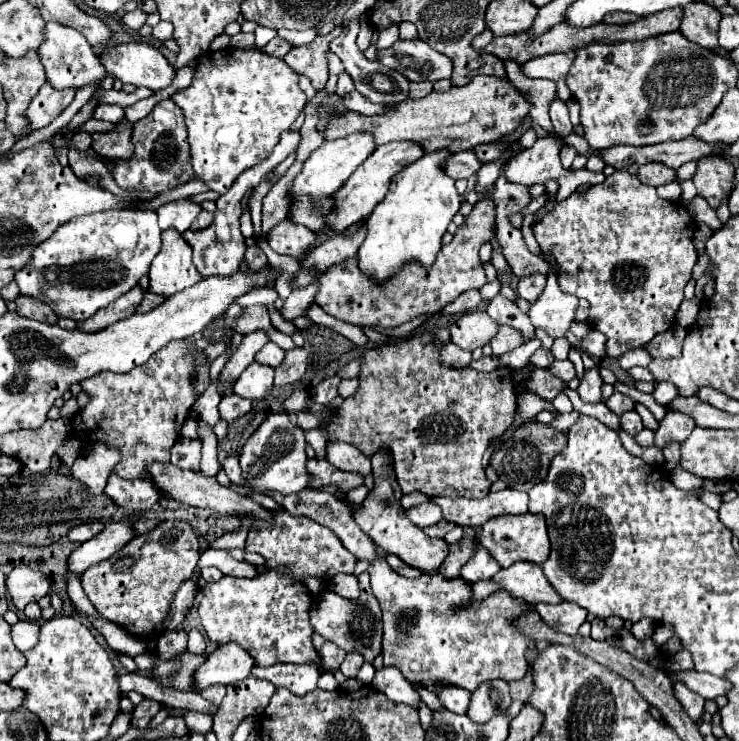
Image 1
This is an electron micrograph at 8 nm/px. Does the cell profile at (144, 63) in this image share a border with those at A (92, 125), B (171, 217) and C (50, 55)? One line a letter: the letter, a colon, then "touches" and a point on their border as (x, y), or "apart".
A: apart
B: apart
C: touches (102, 64)

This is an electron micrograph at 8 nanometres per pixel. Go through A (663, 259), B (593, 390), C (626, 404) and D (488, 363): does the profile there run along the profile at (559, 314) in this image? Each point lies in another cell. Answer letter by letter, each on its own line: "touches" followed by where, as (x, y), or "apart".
A: touches (563, 290)
B: apart
C: apart
D: apart

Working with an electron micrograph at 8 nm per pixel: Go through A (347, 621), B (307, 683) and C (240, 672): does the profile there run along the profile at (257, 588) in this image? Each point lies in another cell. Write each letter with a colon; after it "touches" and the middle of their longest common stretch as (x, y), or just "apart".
A: touches (308, 615)
B: touches (285, 662)
C: touches (242, 648)

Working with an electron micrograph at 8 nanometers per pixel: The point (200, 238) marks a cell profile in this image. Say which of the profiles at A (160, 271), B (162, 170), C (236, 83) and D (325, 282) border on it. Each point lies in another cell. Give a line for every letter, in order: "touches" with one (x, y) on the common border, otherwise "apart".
A: touches (191, 256)
B: apart
C: touches (256, 164)
D: apart

